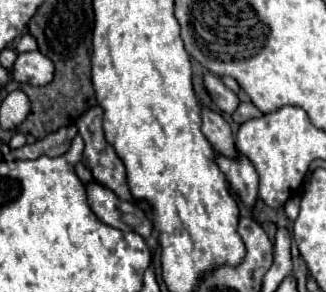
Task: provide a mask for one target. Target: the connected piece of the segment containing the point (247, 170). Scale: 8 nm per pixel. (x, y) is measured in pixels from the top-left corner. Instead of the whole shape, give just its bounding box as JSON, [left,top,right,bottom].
[215,151,259,207]

